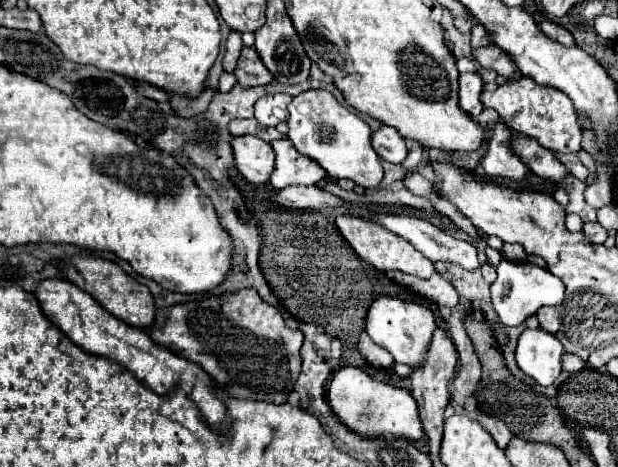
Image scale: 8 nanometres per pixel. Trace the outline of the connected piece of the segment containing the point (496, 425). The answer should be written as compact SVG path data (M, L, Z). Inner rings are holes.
M478 412L478 422L492 434L492 438L496 440L496 444L506 450L510 440L512 440L512 432L506 428L506 424L502 420L496 420L494 416L484 416L482 412Z

